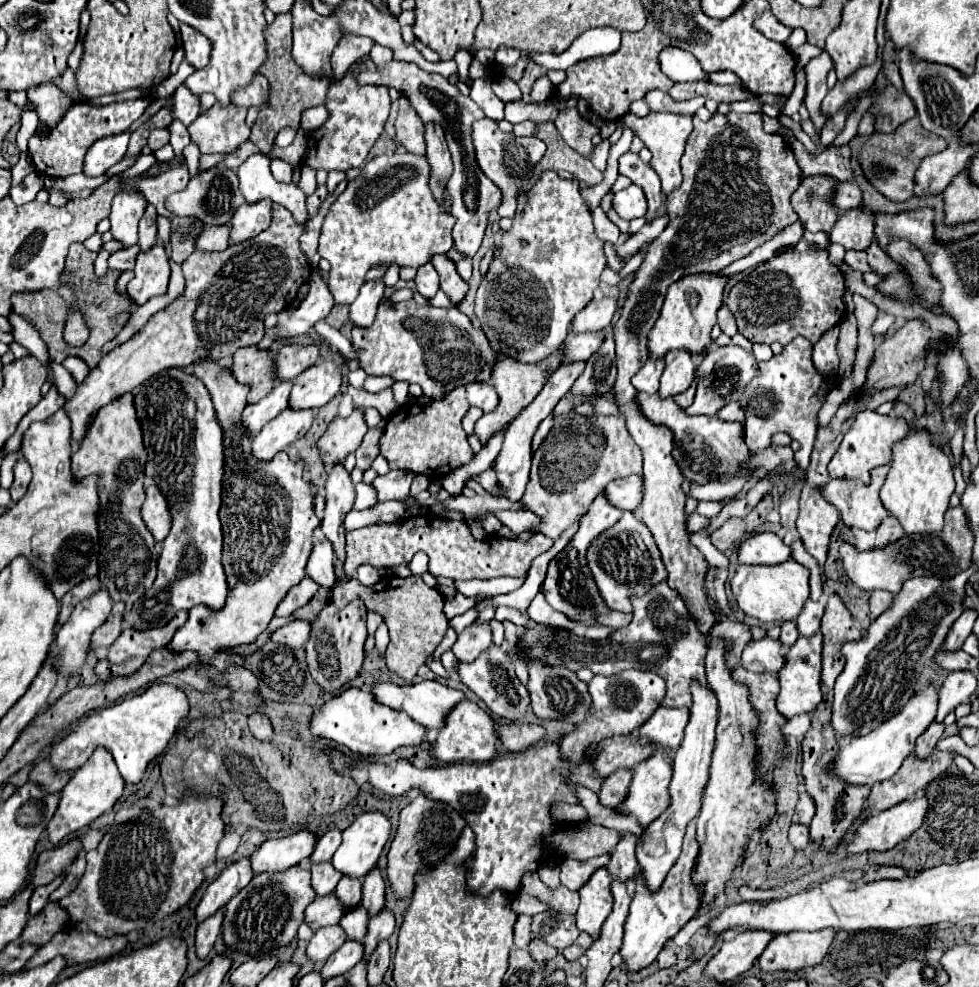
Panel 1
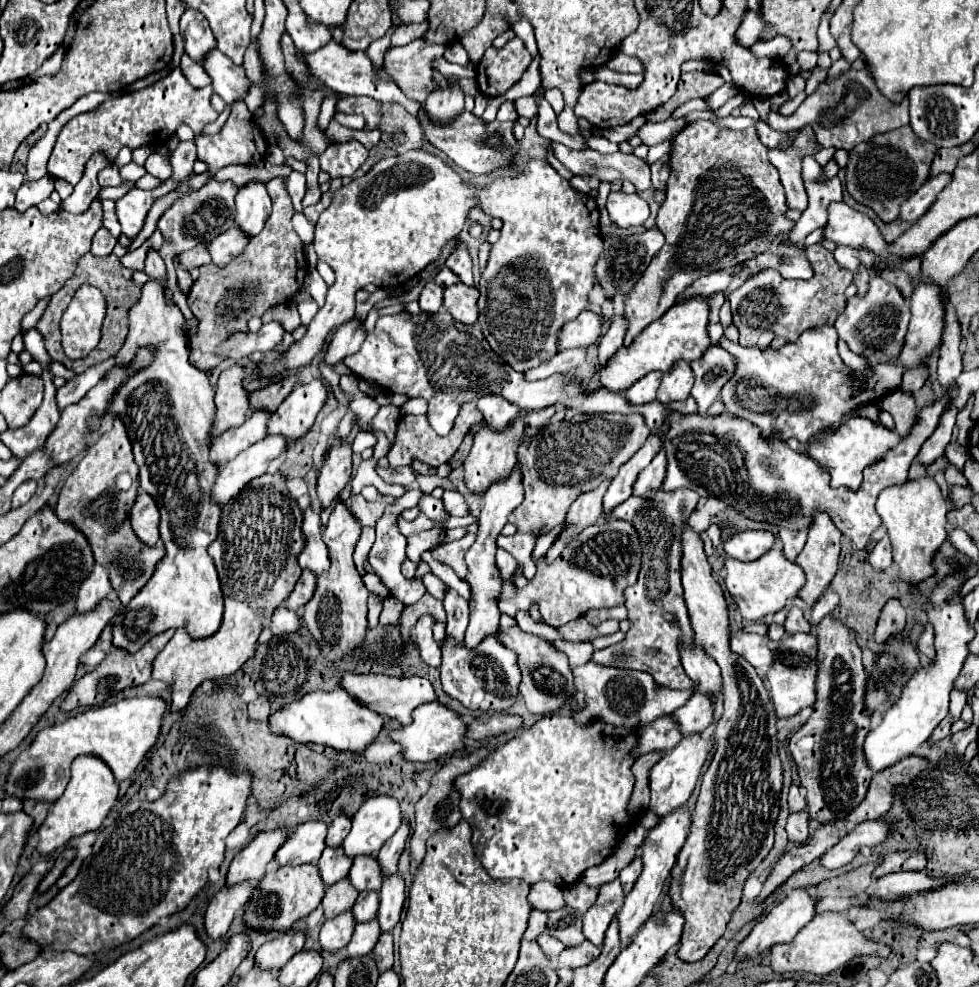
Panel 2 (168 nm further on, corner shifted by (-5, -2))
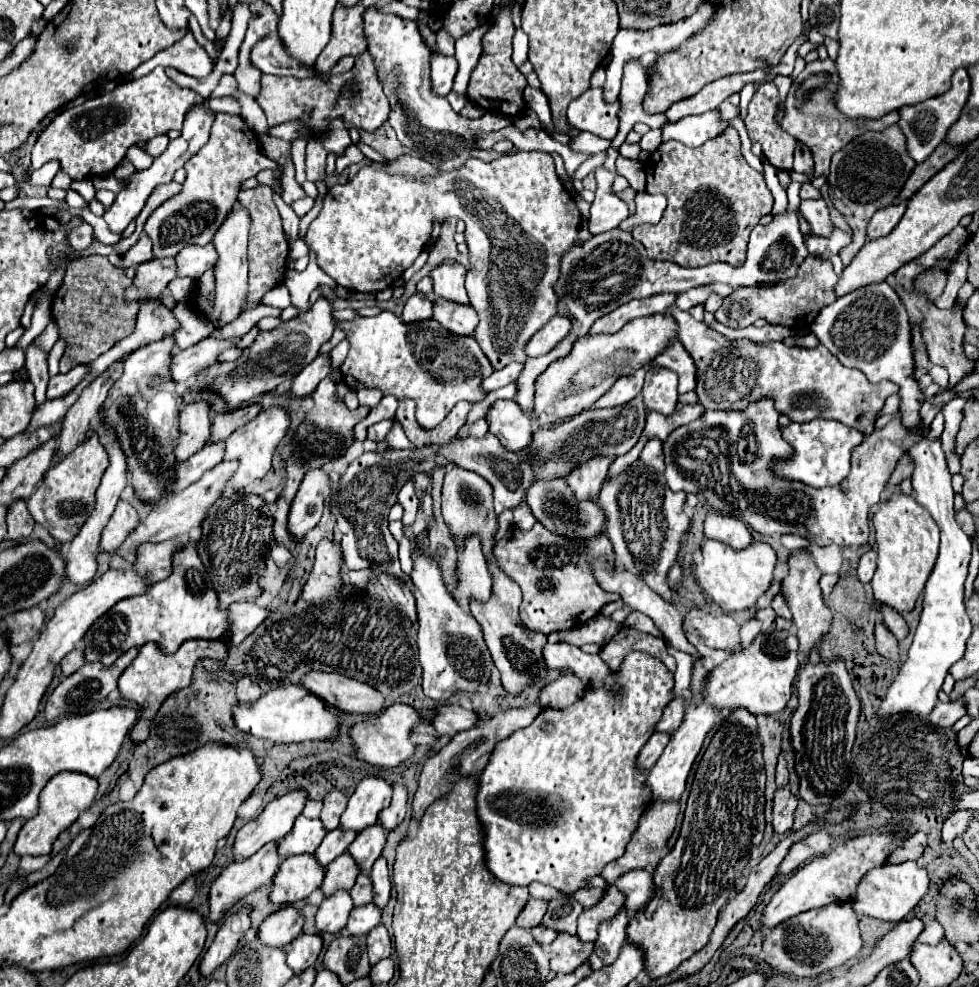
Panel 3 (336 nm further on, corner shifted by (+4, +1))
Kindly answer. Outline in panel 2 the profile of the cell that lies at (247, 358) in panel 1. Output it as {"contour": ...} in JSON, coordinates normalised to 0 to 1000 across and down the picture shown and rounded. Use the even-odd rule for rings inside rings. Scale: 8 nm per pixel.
{"contour":[[[238,369],[236,373],[228,375],[222,391],[220,391],[220,426],[218,434],[213,438],[213,446],[220,446],[234,434],[246,432],[250,424],[256,419],[254,413],[254,399],[248,395],[248,383],[250,375],[244,369]]]}

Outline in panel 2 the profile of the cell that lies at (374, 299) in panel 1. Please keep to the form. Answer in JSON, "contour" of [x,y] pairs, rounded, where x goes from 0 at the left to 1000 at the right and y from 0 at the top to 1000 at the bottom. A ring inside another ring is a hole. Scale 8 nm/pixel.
{"contour":[[[356,324],[352,330],[348,330],[348,334],[340,338],[340,344],[332,355],[330,367],[340,373],[344,367],[350,367],[354,361],[363,359],[369,353],[371,344],[373,344],[373,336],[369,334],[369,326]]]}

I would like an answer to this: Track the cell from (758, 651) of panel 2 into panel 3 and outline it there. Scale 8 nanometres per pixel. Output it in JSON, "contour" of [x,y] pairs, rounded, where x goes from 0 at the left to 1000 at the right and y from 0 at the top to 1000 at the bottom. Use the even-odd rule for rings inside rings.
{"contour":[[[707,617],[699,627],[699,639],[707,653],[744,658],[746,662],[758,656],[756,633],[746,623],[729,625],[715,617]]]}

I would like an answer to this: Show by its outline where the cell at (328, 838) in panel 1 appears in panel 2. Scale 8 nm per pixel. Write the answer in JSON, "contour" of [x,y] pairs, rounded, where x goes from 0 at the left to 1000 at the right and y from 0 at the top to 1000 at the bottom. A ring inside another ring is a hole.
{"contour":[[[344,827],[334,843],[334,857],[348,857],[350,849],[356,845],[359,841],[359,831],[354,827]]]}

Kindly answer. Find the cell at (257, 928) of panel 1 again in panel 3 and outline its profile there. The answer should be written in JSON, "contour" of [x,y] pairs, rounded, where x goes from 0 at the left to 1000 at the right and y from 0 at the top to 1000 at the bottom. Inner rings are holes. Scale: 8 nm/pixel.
{"contour":[[[302,866],[286,874],[276,901],[276,915],[282,919],[298,917],[304,911],[313,911],[321,901],[329,897],[331,878],[327,878],[321,866]]]}

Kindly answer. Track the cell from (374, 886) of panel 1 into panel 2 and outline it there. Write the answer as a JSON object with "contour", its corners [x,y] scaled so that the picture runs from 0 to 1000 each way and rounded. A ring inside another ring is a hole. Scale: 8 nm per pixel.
{"contour":[[[412,829],[410,831],[410,837],[406,839],[406,843],[393,853],[393,857],[387,861],[385,865],[385,871],[391,879],[391,886],[397,888],[397,886],[403,886],[406,883],[406,873],[408,873],[408,867],[412,863],[412,857],[414,857],[414,851],[418,847],[418,833]]]}

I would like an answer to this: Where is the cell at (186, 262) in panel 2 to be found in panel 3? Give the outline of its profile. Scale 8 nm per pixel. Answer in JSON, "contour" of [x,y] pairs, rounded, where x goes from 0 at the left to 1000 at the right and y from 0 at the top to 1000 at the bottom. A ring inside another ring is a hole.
{"contour":[[[155,262],[139,273],[137,291],[129,295],[129,303],[161,301],[180,281],[180,262]]]}

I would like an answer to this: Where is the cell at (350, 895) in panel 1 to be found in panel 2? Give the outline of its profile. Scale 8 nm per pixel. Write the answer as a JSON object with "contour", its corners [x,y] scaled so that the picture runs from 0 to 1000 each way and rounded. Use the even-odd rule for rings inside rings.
{"contour":[[[365,867],[356,881],[356,890],[367,904],[369,902],[387,904],[389,894],[391,894],[391,883],[383,867]]]}

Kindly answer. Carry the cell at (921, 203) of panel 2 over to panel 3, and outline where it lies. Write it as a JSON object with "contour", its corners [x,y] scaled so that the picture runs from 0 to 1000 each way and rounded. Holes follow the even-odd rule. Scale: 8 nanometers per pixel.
{"contour":[[[925,204],[917,208],[907,208],[895,214],[895,218],[887,226],[887,242],[897,242],[907,238],[915,230],[915,226],[921,222],[923,214],[925,214]]]}

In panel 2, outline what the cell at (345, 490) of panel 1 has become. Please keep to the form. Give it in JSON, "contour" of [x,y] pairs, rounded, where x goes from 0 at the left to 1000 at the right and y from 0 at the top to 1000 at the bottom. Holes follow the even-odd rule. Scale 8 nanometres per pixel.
{"contour":[[[344,509],[344,513],[338,519],[336,531],[330,537],[330,549],[334,551],[338,573],[334,580],[328,580],[324,584],[322,602],[312,612],[312,620],[309,620],[309,630],[314,632],[316,640],[326,650],[328,661],[336,669],[346,669],[352,663],[356,663],[361,655],[369,652],[375,638],[375,602],[377,600],[361,569],[361,559],[367,549],[367,543],[369,543],[369,531],[359,523],[354,511]]]}

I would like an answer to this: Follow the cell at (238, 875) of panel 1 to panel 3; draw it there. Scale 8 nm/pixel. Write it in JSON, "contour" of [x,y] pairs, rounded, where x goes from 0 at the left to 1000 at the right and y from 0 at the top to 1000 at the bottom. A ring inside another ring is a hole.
{"contour":[[[298,801],[290,807],[276,812],[270,822],[253,832],[239,850],[239,870],[247,872],[257,868],[272,854],[288,850],[298,842],[302,828],[308,824],[313,814],[311,801]]]}

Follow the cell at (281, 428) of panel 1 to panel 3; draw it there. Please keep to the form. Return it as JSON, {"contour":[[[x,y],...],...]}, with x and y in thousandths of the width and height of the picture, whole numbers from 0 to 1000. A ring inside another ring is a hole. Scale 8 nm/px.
{"contour":[[[227,467],[227,469],[223,469],[221,473],[217,473],[215,477],[210,477],[210,479],[208,479],[200,489],[196,489],[192,495],[182,497],[180,502],[174,502],[174,504],[165,506],[165,508],[153,518],[153,522],[139,534],[139,538],[127,548],[127,552],[121,556],[121,560],[123,560],[127,566],[131,566],[131,568],[135,570],[141,552],[147,550],[147,548],[163,550],[163,548],[170,548],[170,546],[182,546],[182,548],[192,546],[194,536],[204,534],[206,528],[210,526],[215,514],[227,504],[225,497],[229,497],[229,489],[233,489],[233,485],[237,485],[237,477],[241,477],[241,469],[237,469],[237,467]]]}

